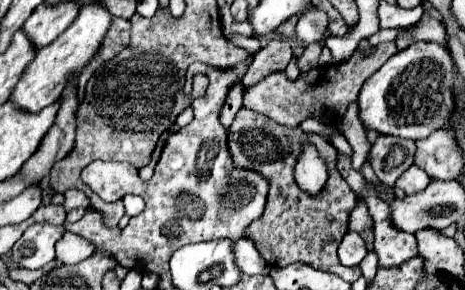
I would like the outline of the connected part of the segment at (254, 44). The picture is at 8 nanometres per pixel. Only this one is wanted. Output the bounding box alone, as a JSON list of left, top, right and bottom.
[231,35,261,53]

